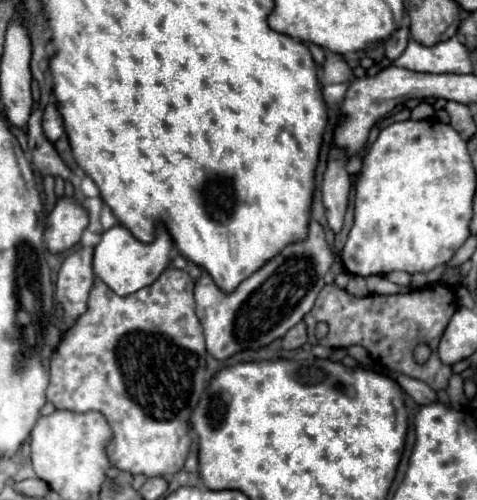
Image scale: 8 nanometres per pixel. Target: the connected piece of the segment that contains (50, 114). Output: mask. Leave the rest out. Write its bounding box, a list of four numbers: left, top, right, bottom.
[42,105,64,143]

